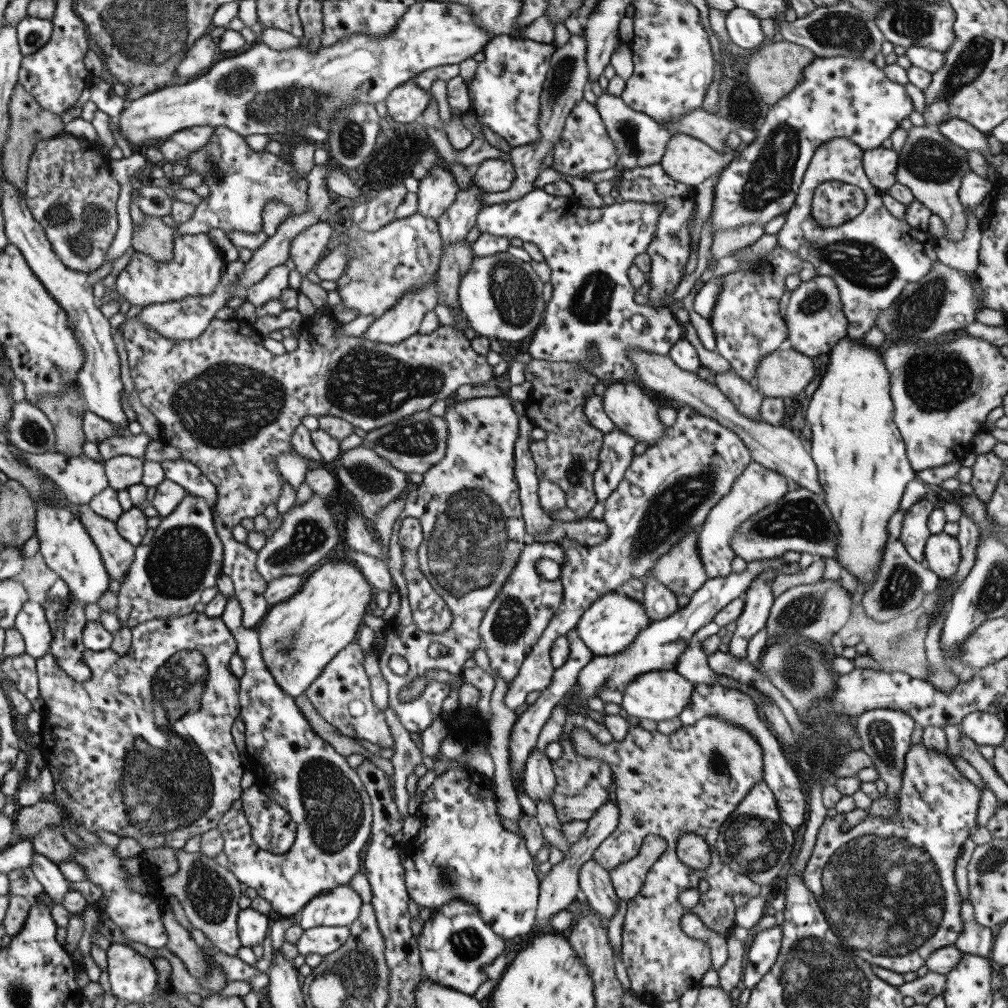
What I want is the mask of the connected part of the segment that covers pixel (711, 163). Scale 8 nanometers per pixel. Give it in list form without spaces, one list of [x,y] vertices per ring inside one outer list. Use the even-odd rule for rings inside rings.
[[[672,134],[660,160],[667,176],[693,188],[735,158],[737,150],[728,153],[713,151],[701,140],[685,134]]]

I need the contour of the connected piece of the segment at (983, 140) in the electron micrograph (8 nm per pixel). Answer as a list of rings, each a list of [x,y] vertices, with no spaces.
[[[949,119],[939,124],[939,134],[943,135],[943,139],[949,140],[951,144],[965,151],[975,151],[982,153],[990,153],[987,146],[987,134],[981,134],[973,126],[961,119]]]

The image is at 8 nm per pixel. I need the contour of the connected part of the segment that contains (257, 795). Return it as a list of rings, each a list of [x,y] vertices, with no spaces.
[[[255,783],[241,789],[241,809],[257,849],[276,855],[289,850],[295,838],[296,823]]]

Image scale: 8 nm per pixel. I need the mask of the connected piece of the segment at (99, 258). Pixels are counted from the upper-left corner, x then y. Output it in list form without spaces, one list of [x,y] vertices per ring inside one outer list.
[[[64,132],[57,137],[38,141],[28,158],[24,182],[24,202],[27,210],[33,216],[33,220],[42,226],[51,250],[63,266],[85,274],[92,273],[105,262],[104,254],[118,227],[115,202],[120,186],[110,173],[109,159],[103,158],[99,148],[96,143],[86,142]]]

